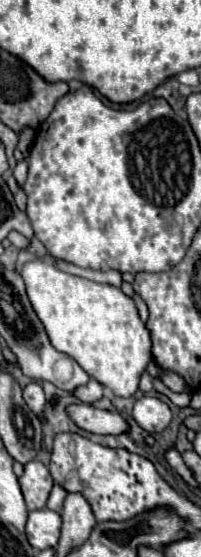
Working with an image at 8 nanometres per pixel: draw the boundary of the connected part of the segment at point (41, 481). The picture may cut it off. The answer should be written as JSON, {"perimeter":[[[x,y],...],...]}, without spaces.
{"perimeter":[[[31,460],[25,464],[25,472],[19,478],[21,492],[25,496],[27,510],[41,510],[45,508],[45,502],[49,498],[49,492],[53,488],[53,478],[39,460]]]}

